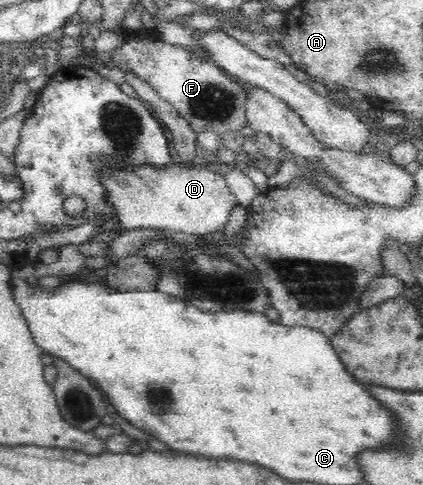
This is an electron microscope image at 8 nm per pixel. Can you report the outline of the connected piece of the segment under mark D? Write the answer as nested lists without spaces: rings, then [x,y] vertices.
[[[175,159],[166,170],[158,170],[146,164],[146,166],[138,166],[132,170],[118,170],[118,172],[108,168],[104,174],[107,178],[103,184],[119,215],[118,224],[113,228],[113,232],[117,232],[117,235],[128,230],[154,228],[202,237],[212,236],[216,232],[222,232],[228,226],[232,210],[238,205],[236,197],[228,191],[225,177],[212,171],[208,165],[185,168],[185,166],[180,166]]]

